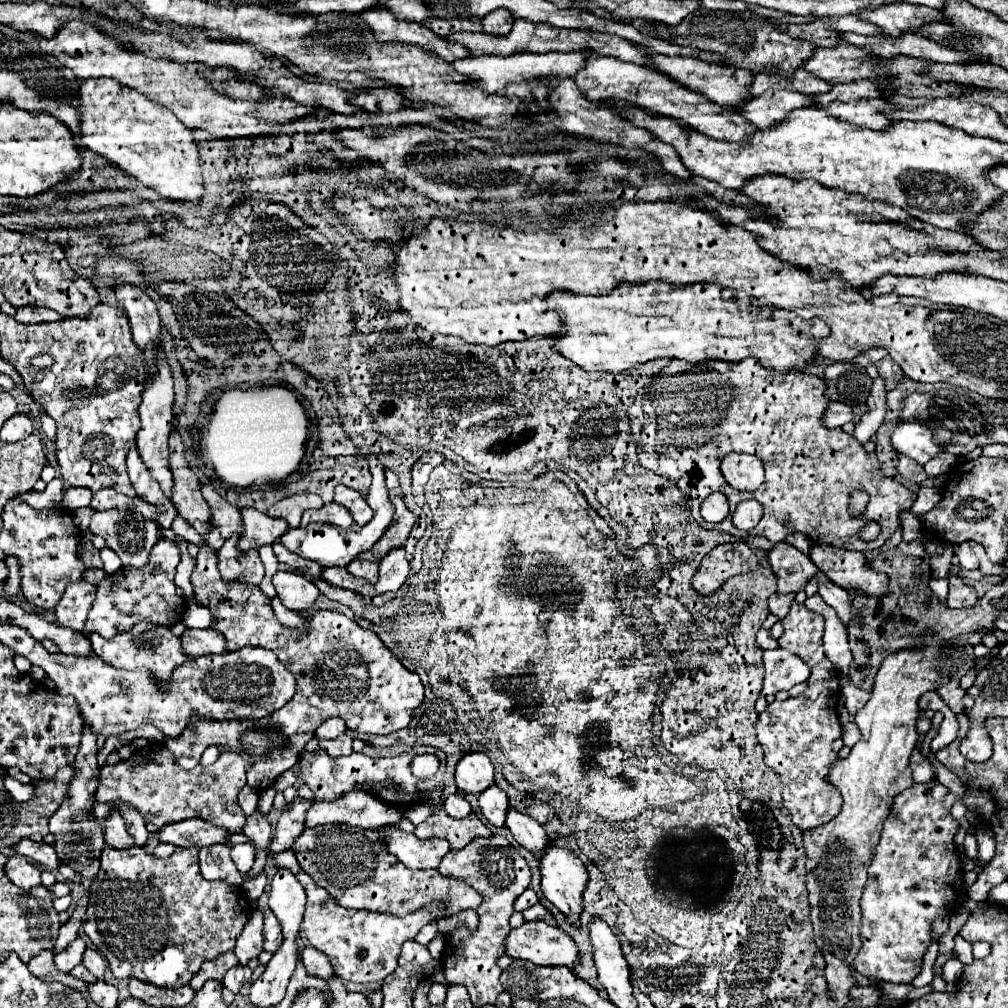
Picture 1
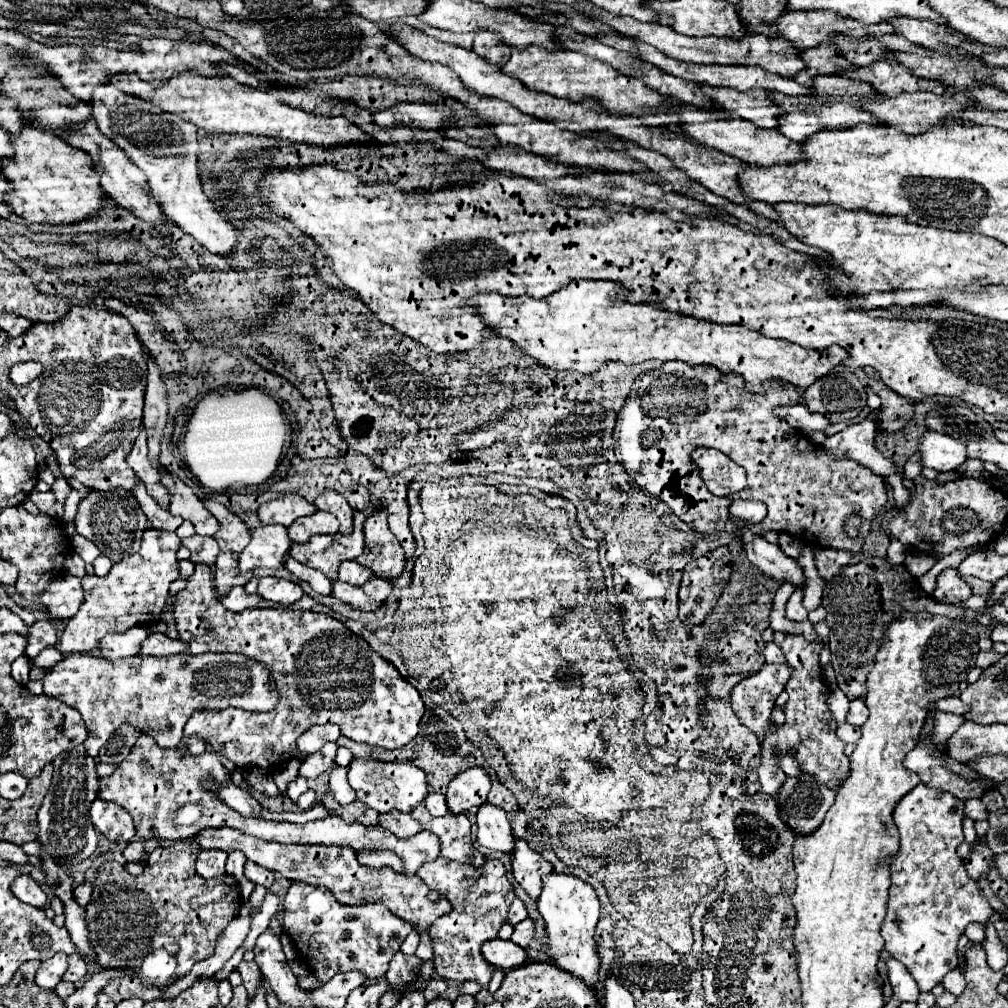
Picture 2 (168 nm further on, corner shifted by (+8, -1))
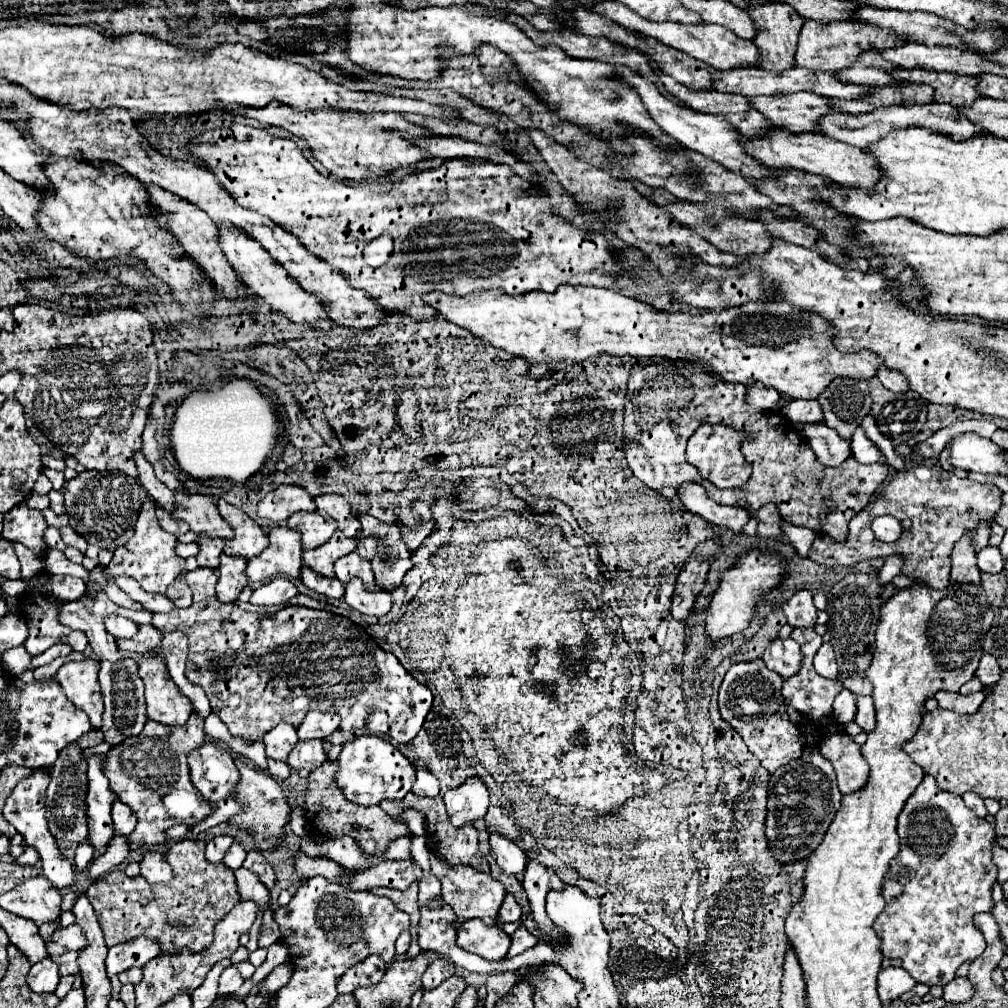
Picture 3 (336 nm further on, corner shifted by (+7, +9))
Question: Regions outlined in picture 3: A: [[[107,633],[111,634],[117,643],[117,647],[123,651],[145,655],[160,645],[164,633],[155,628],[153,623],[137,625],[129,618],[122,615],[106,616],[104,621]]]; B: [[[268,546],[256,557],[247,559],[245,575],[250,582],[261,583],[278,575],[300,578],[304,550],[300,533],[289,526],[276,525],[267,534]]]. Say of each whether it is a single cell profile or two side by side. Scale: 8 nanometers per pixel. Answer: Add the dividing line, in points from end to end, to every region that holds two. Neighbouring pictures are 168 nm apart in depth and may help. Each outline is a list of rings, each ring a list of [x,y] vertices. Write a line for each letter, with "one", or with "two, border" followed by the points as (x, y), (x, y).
A: two, border (139, 626), (135, 635), (116, 639)
B: one

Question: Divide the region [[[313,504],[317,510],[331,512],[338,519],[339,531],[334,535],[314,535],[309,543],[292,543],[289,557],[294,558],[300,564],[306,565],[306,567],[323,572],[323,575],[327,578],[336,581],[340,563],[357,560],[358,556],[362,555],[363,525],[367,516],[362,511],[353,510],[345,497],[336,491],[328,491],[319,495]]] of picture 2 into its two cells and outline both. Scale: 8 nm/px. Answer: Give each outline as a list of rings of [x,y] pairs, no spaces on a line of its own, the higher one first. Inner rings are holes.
[[[328,491],[321,494],[314,500],[313,504],[317,510],[331,512],[338,519],[340,534],[352,534],[355,510],[350,507],[348,501],[339,492]]]
[[[355,511],[352,534],[343,535],[338,531],[334,535],[314,535],[309,543],[292,543],[289,557],[336,581],[340,563],[357,560],[362,555],[366,518],[362,511]]]

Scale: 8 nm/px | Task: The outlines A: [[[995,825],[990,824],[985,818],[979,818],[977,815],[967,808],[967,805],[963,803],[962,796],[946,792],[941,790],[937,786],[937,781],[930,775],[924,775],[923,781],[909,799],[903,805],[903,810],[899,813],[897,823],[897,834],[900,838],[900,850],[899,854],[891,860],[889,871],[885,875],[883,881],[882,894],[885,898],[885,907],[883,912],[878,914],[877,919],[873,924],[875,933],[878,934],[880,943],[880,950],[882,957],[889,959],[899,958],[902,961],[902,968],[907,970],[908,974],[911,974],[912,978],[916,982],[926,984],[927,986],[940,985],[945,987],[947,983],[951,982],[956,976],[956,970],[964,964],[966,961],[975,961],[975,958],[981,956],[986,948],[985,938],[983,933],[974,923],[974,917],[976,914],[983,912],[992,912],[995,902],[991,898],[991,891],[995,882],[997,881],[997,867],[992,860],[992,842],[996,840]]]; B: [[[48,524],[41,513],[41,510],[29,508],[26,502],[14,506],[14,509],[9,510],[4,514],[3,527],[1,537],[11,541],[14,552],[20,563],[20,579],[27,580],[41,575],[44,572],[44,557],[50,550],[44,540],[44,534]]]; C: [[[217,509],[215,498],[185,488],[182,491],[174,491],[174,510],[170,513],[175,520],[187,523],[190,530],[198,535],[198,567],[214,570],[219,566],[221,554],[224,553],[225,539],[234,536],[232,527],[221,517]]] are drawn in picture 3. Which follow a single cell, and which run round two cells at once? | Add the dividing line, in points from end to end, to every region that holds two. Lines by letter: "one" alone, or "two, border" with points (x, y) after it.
A: one
B: two, border (11, 541), (22, 543), (42, 558)
C: two, border (198, 535), (204, 532), (210, 537), (224, 539)

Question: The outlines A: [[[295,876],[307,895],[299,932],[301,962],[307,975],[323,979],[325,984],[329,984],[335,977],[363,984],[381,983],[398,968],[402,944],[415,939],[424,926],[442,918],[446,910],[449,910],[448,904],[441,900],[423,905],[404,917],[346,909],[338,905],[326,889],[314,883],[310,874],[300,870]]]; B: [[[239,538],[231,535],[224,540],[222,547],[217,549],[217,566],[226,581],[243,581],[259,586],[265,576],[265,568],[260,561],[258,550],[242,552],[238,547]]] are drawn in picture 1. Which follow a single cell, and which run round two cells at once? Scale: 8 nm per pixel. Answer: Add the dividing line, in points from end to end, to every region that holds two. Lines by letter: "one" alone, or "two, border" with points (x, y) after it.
A: two, border (302, 947), (309, 946), (319, 950), (329, 960), (335, 976)
B: one

